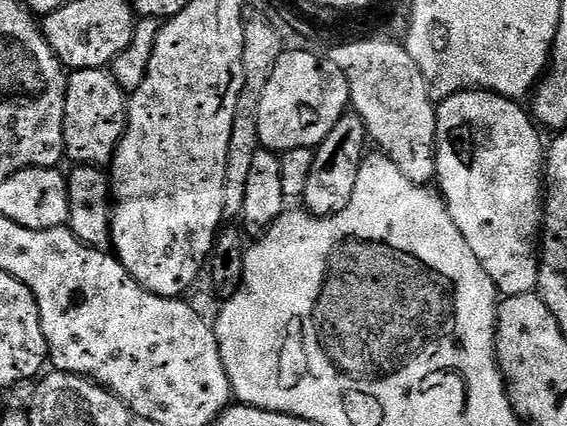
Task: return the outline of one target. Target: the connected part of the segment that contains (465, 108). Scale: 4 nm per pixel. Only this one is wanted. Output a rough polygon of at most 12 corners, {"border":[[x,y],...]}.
{"border":[[493,90],[436,106],[435,185],[497,291],[540,274],[545,143]]}

